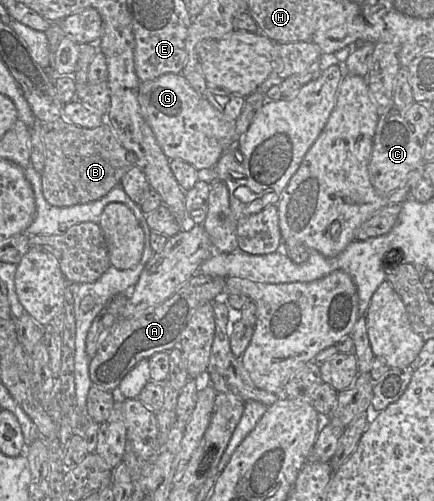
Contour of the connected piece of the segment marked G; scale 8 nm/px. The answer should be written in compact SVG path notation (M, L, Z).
M167 73L152 81L141 82L138 100L157 143L170 160L183 160L198 171L211 169L232 143L234 121L226 119L181 73Z

